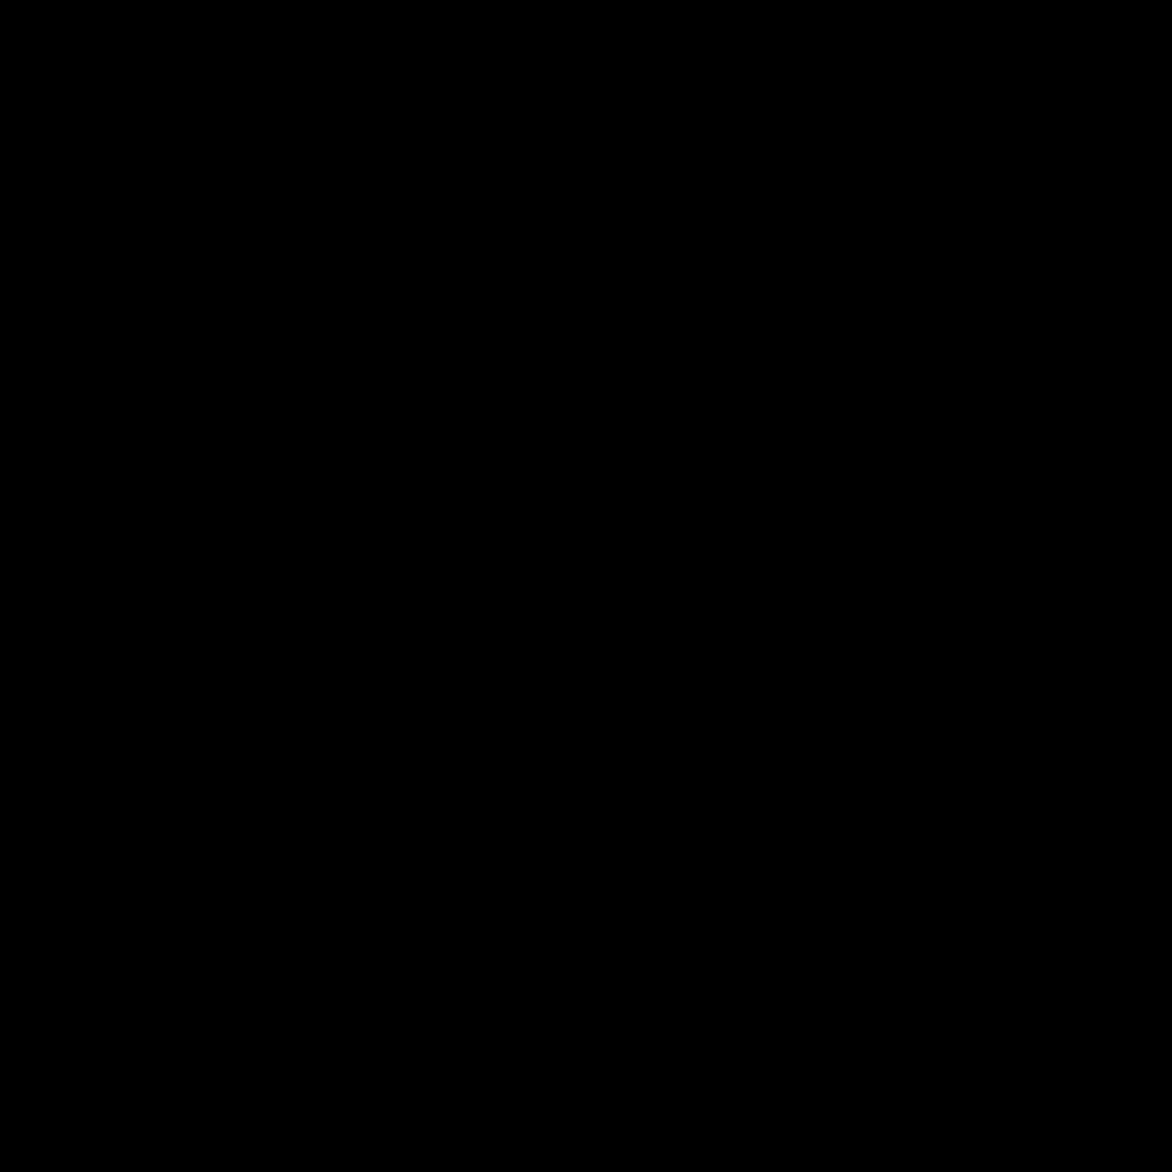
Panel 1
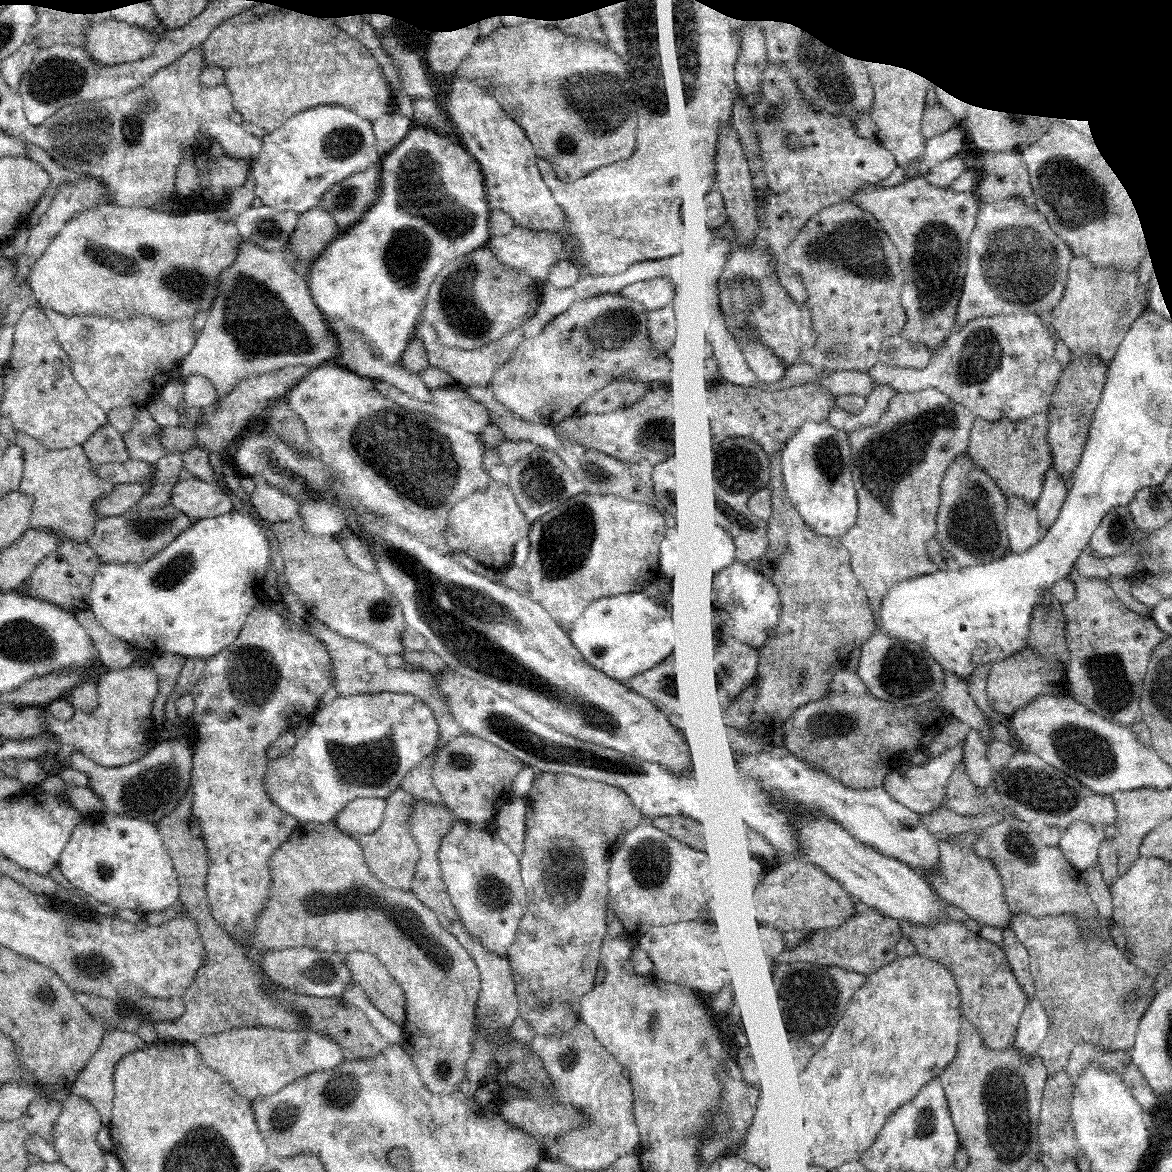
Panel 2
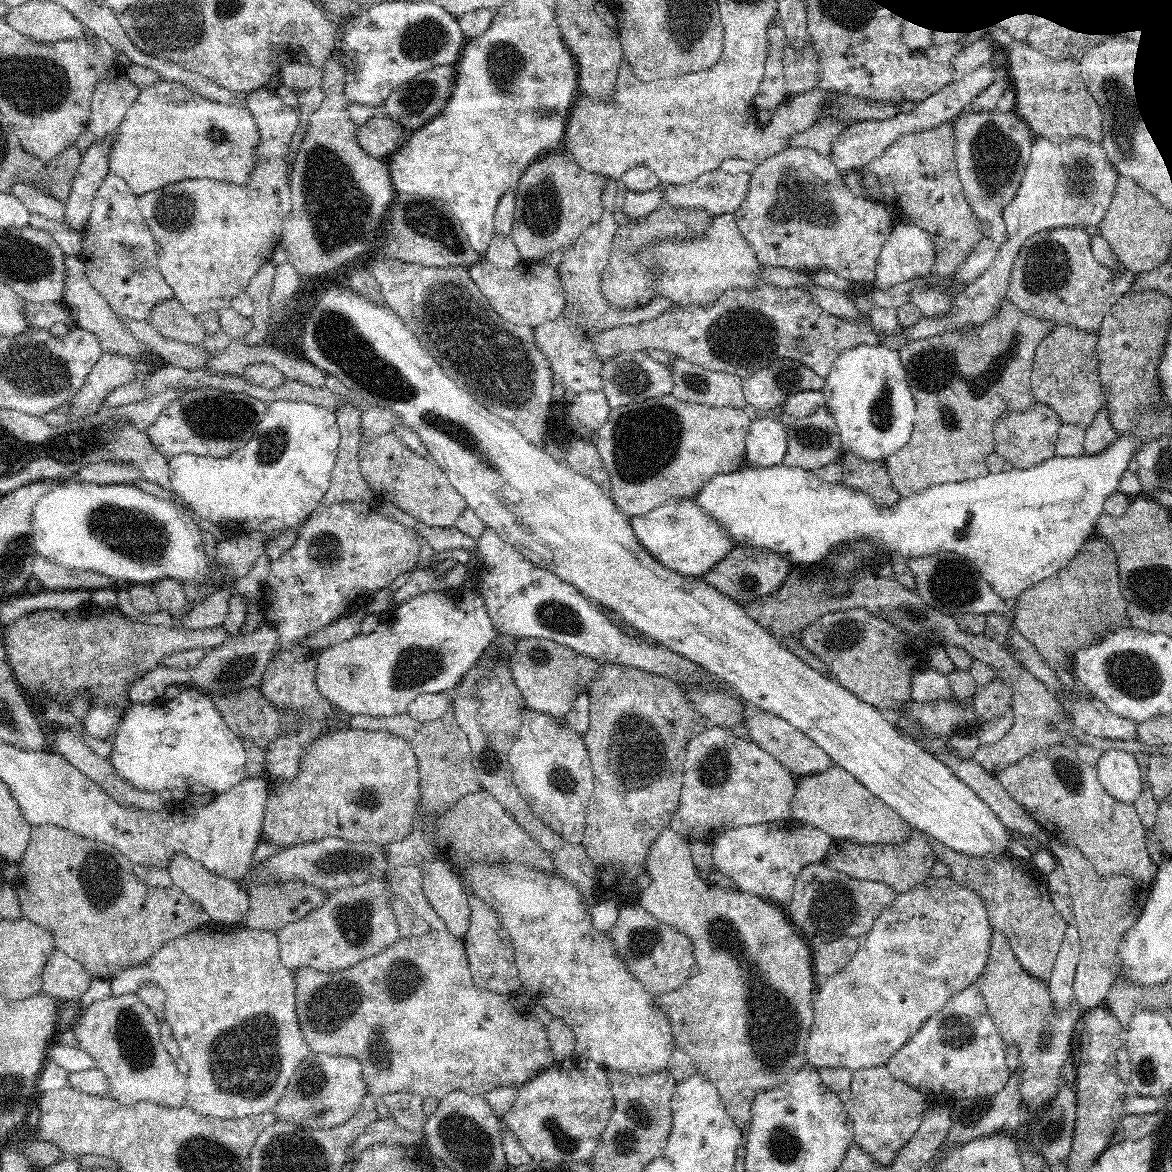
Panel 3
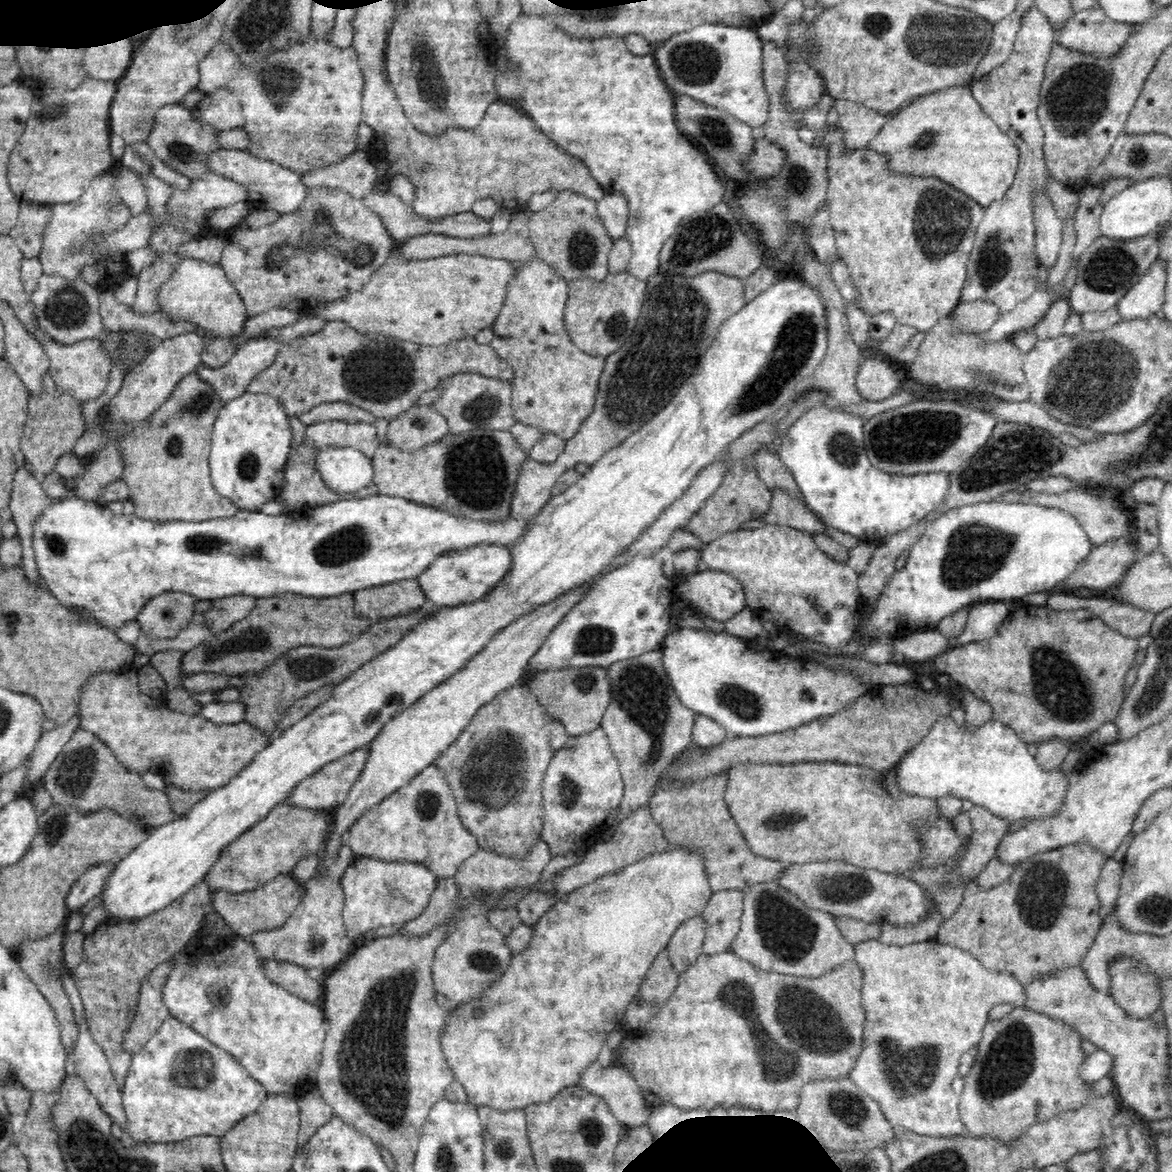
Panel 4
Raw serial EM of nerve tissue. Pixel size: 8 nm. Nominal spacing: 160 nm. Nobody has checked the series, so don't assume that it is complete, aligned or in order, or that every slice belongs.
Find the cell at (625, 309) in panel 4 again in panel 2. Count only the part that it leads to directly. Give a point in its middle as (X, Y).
(454, 405)

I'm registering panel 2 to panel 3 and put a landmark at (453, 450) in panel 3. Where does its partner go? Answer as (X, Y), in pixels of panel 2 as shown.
(381, 561)

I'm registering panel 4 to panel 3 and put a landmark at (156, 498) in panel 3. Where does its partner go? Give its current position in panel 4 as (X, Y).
(975, 508)

